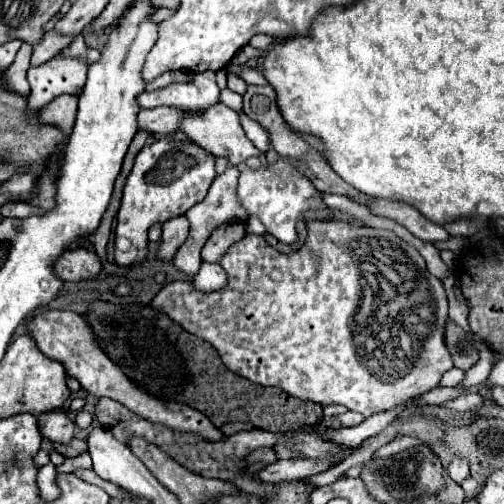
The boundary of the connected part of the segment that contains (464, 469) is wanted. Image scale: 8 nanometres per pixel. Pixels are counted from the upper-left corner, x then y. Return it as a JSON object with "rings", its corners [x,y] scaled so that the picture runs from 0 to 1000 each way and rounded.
{"rings":[[[899,911],[887,938],[903,958],[915,958],[915,954],[923,954],[931,946],[931,923],[927,923],[923,911]]]}

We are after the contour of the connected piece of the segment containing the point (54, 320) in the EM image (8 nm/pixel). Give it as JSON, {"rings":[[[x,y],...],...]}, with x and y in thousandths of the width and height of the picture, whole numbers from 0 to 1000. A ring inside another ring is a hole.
{"rings":[[[89,617],[81,625],[73,625],[62,645],[58,645],[58,661],[73,673],[73,688],[85,704],[93,704],[105,716],[117,716],[129,732],[133,744],[153,752],[161,760],[161,768],[188,788],[216,788],[240,804],[248,804],[256,815],[272,819],[276,827],[300,835],[300,839],[315,839],[327,843],[343,855],[359,855],[359,859],[387,859],[407,867],[411,875],[435,875],[446,871],[446,863],[395,815],[363,804],[359,800],[339,800],[327,804],[304,788],[296,788],[292,780],[276,776],[276,768],[268,768],[248,744],[244,736],[236,736],[236,728],[228,728],[228,720],[220,720],[220,712],[204,700],[204,692],[196,688],[196,681],[185,669],[185,657],[177,649],[177,641],[169,637],[165,625],[145,621],[145,617]]]}

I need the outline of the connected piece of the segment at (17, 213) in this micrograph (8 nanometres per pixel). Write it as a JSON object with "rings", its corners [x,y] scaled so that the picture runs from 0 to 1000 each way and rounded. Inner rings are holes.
{"rings":[[[14,403],[10,411],[6,411],[6,431],[26,431],[48,435],[50,431],[58,431],[58,427],[81,427],[85,419],[77,413],[62,411],[62,403]]]}

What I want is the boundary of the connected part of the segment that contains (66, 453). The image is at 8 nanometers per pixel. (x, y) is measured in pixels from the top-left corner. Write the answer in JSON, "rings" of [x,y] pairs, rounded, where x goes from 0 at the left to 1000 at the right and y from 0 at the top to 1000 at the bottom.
{"rings":[[[145,871],[141,875],[141,887],[117,887],[117,883],[109,883],[109,891],[125,907],[153,907],[153,903],[161,903],[161,899],[173,895],[173,875],[169,871]]]}

